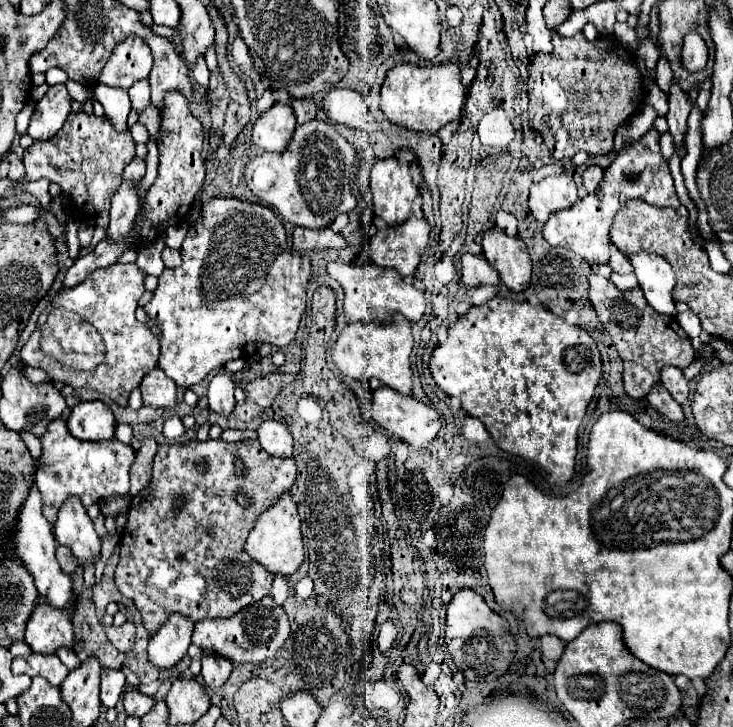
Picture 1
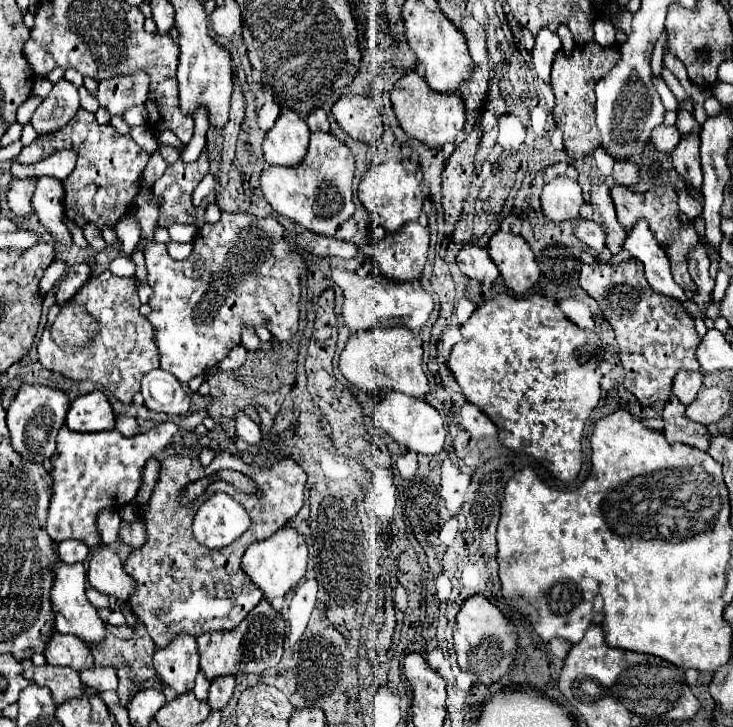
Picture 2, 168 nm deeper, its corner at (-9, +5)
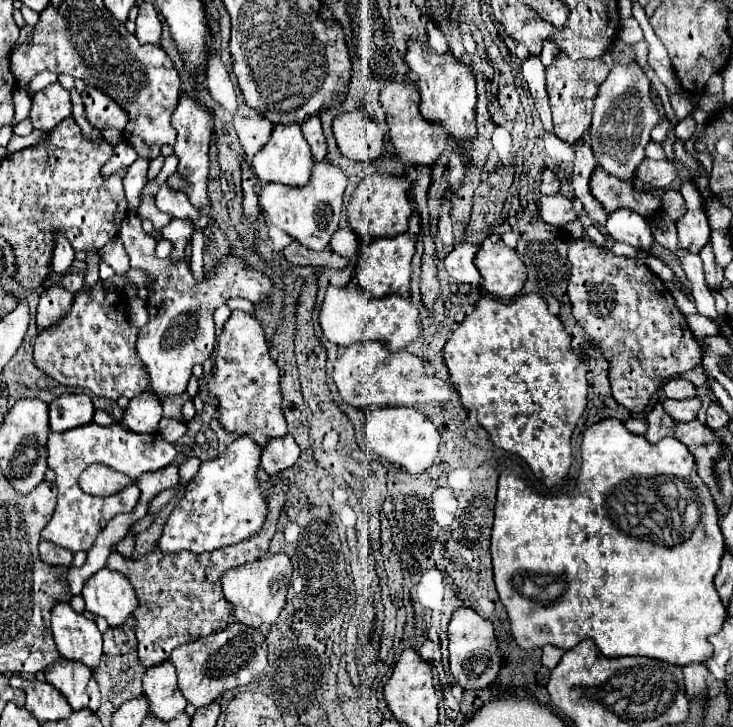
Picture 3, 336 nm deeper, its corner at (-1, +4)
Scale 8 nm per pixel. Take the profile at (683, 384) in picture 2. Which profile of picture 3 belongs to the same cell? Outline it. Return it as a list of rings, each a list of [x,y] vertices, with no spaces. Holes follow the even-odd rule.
[[[674,378],[674,380],[668,380],[664,384],[664,396],[666,398],[674,398],[674,400],[694,398],[696,396],[696,388],[694,388],[692,382],[688,382],[684,378]]]

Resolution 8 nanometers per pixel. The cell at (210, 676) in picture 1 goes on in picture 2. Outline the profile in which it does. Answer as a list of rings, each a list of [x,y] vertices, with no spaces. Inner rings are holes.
[[[222,675],[222,679],[214,679],[214,683],[210,683],[208,703],[210,703],[212,711],[218,711],[228,703],[228,699],[232,697],[232,691],[234,691],[234,679],[236,677]]]

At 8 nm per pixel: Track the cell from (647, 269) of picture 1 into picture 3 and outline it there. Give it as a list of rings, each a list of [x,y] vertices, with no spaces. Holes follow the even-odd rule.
[[[618,208],[608,214],[606,230],[616,242],[632,244],[634,248],[640,248],[640,250],[648,250],[654,240],[652,232],[646,224],[646,218],[642,218],[636,212],[630,212],[626,208]]]

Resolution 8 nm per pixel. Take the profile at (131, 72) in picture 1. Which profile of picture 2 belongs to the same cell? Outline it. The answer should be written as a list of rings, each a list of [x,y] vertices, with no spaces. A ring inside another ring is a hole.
[[[146,71],[138,75],[122,75],[112,77],[108,81],[100,81],[98,101],[100,107],[108,109],[110,115],[122,115],[132,105],[146,103],[148,99],[148,81]]]

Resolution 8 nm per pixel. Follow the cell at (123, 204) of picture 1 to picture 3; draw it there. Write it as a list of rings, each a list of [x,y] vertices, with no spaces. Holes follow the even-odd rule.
[[[70,272],[68,276],[62,276],[62,278],[58,280],[58,284],[60,284],[62,288],[66,288],[68,292],[72,292],[72,294],[76,294],[76,292],[82,288],[82,282],[84,282],[84,276],[78,274],[78,272]]]

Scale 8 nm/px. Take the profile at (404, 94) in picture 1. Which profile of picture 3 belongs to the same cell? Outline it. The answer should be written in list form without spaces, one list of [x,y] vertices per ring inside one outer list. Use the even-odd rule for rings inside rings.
[[[392,82],[392,84],[384,86],[380,92],[380,104],[386,112],[386,122],[388,122],[386,136],[390,140],[390,146],[394,148],[390,152],[390,156],[400,160],[402,164],[430,166],[432,168],[436,164],[436,160],[440,158],[440,154],[446,150],[448,134],[442,128],[434,128],[428,120],[424,120],[420,116],[420,110],[418,110],[420,96],[418,96],[416,84]]]

